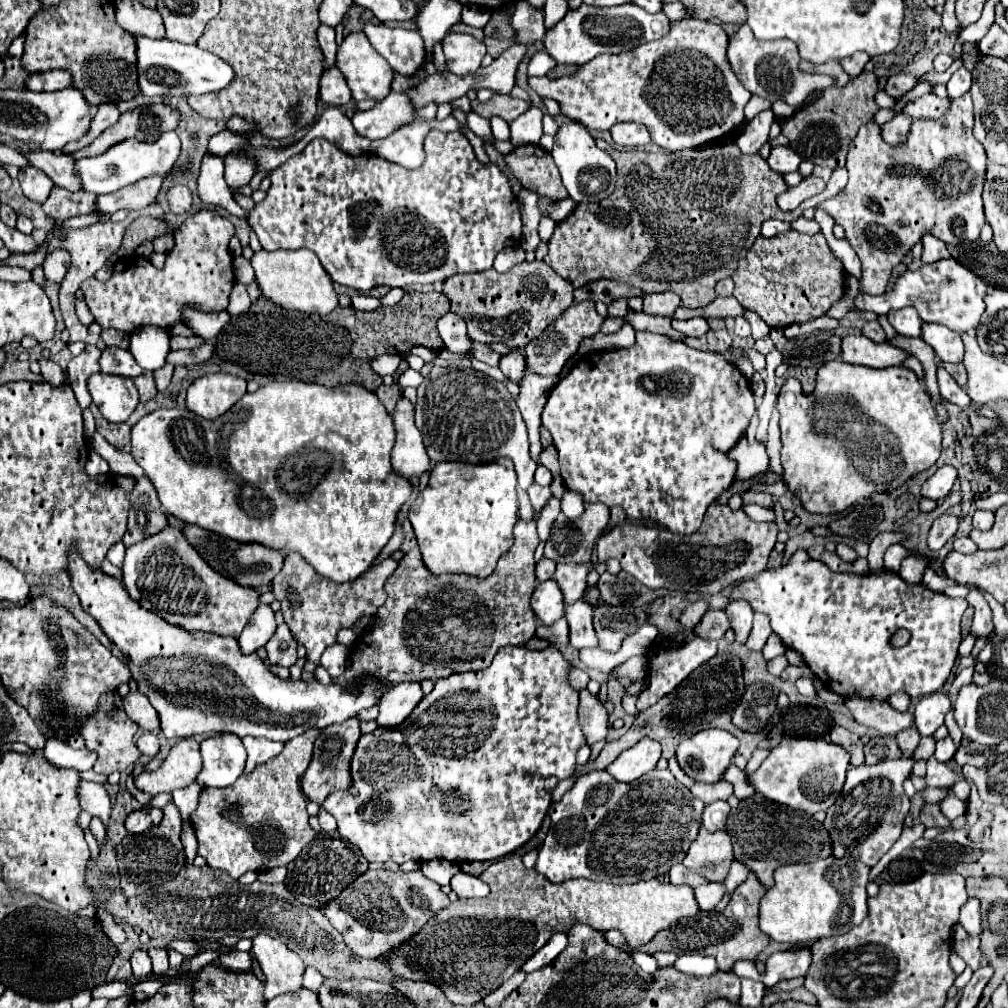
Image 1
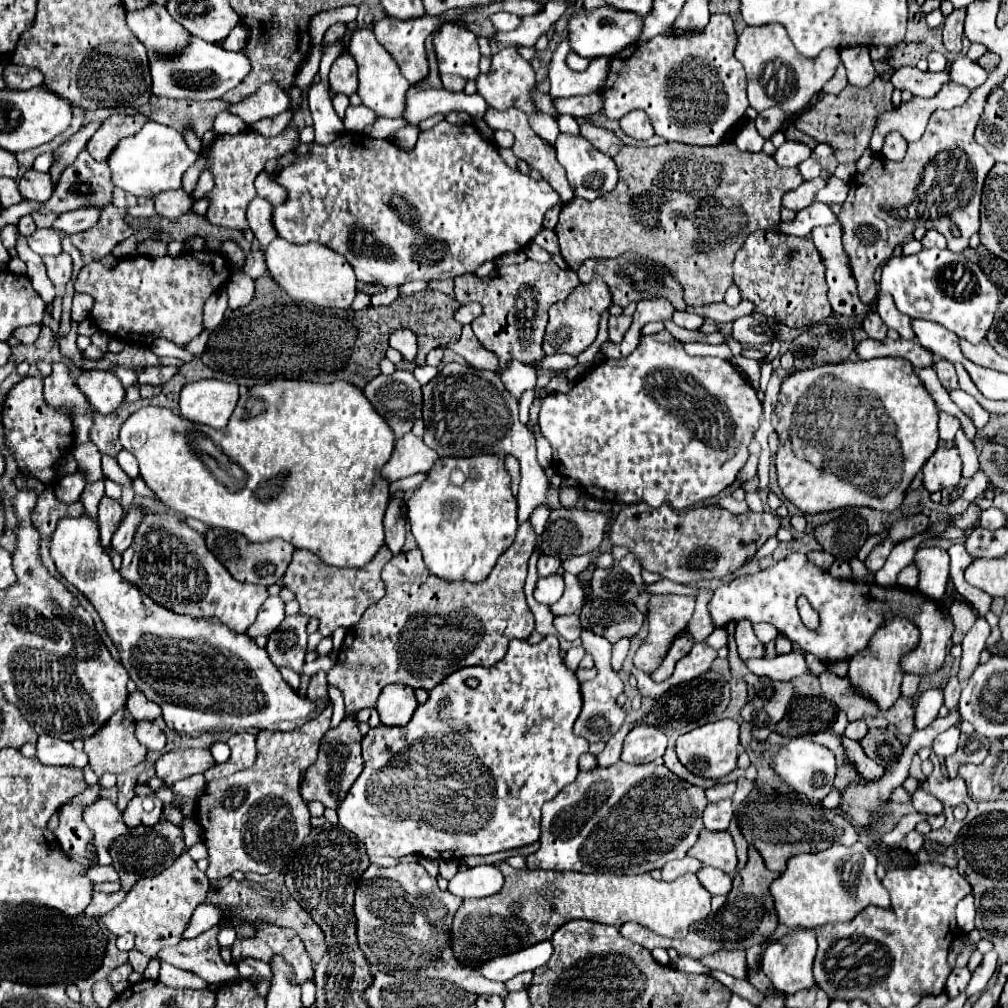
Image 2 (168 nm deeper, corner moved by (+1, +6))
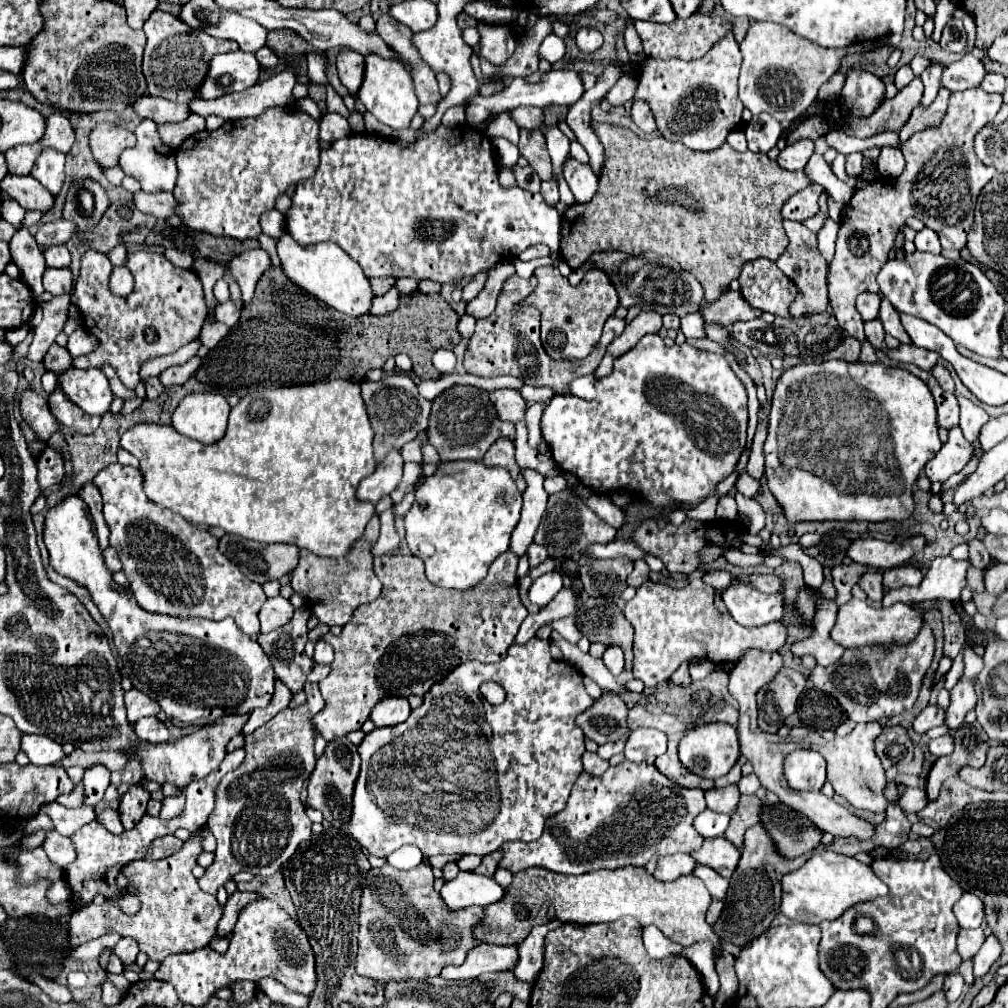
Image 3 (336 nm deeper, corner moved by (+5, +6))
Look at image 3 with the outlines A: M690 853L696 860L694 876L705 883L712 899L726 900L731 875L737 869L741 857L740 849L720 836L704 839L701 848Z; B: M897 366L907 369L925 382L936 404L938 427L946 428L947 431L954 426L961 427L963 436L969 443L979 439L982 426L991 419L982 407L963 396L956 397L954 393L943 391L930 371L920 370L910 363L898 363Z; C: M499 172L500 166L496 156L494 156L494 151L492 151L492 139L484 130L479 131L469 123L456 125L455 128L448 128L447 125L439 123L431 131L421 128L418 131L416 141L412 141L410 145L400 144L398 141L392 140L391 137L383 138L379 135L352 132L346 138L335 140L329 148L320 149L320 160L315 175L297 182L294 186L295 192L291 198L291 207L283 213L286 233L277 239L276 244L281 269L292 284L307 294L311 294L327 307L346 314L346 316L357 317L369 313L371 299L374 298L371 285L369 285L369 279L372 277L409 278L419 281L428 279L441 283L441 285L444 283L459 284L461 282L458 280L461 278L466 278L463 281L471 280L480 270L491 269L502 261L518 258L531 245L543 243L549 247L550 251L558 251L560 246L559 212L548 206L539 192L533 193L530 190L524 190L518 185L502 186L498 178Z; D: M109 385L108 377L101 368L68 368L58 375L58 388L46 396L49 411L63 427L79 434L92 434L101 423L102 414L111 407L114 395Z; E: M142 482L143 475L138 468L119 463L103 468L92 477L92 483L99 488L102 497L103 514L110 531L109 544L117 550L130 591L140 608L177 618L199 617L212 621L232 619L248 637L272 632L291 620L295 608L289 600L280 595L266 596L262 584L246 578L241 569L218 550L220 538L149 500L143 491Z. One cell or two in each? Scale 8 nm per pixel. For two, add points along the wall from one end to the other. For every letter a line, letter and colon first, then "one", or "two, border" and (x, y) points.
A: two, border (696, 863), (704, 864), (729, 879)
B: two, border (956, 397), (959, 406), (958, 425)
C: two, border (286, 233), (301, 244), (325, 240), (333, 241), (358, 265), (368, 279)
D: two, border (58, 386), (78, 407), (81, 407), (90, 414), (101, 416)
E: two, border (268, 597), (257, 612), (260, 632)

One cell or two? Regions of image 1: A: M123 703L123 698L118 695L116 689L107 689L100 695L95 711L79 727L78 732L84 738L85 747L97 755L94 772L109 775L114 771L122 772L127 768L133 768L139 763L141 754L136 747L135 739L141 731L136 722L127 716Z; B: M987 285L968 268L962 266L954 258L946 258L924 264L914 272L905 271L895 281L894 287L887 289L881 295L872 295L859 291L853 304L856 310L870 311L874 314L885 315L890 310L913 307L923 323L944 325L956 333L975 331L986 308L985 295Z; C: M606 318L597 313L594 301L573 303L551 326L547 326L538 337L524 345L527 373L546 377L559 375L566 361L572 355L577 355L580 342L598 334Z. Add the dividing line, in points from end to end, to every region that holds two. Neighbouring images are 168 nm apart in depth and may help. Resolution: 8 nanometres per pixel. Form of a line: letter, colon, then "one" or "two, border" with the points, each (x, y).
A: one
B: one
C: one

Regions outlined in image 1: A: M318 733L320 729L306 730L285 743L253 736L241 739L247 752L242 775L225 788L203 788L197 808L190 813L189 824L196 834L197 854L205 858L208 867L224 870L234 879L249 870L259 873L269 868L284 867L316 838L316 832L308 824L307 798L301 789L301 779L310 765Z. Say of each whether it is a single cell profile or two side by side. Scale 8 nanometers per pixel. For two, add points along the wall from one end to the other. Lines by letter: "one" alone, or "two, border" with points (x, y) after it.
A: two, border (285, 743), (283, 749), (274, 757), (260, 763), (250, 772), (243, 773)

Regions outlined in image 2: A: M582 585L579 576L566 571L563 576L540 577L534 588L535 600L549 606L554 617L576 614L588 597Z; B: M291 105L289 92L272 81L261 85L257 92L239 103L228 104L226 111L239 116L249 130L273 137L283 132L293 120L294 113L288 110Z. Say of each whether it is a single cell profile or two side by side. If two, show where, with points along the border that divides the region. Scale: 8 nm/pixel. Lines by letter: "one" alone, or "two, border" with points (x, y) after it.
A: two, border (562, 576), (562, 594), (550, 607)
B: two, border (287, 110), (261, 117), (248, 127)

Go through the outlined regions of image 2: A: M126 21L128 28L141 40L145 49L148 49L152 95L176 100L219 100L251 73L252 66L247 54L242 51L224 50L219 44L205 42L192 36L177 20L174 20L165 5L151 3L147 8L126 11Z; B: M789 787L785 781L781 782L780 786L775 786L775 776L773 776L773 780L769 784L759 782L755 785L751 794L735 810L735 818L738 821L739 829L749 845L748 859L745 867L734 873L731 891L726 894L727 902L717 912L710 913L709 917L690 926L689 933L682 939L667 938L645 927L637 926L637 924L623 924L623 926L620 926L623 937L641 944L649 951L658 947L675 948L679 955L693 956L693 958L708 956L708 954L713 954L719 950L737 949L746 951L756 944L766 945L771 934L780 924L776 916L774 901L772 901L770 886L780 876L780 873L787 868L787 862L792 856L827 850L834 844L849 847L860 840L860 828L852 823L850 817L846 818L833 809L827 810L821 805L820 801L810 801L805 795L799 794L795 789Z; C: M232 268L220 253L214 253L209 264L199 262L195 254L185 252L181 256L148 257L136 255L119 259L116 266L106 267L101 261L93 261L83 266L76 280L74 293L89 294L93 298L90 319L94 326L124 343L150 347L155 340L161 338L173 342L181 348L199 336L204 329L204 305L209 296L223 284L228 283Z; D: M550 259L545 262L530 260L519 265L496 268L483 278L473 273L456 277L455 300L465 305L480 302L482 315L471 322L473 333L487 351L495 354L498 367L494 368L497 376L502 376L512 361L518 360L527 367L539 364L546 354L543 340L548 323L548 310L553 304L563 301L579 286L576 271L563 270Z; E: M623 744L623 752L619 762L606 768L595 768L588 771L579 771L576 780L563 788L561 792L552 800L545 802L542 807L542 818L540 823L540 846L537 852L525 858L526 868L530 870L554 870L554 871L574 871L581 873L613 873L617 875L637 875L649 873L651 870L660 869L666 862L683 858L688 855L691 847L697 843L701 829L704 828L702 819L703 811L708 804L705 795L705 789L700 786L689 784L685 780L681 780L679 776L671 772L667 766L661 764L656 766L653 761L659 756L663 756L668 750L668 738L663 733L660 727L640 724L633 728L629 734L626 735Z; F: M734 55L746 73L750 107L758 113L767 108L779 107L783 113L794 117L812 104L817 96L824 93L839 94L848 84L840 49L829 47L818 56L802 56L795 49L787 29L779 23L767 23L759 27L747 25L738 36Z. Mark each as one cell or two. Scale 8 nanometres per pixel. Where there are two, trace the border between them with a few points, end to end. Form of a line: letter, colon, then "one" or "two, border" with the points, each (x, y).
A: two, border (192, 36), (184, 48), (173, 54), (165, 55), (152, 50), (148, 51)
B: two, border (749, 846), (753, 846), (758, 851), (764, 865), (768, 869), (779, 873)
C: one
D: one
E: two, border (620, 760), (634, 764), (652, 763)
F: two, border (841, 62), (822, 85), (822, 93)

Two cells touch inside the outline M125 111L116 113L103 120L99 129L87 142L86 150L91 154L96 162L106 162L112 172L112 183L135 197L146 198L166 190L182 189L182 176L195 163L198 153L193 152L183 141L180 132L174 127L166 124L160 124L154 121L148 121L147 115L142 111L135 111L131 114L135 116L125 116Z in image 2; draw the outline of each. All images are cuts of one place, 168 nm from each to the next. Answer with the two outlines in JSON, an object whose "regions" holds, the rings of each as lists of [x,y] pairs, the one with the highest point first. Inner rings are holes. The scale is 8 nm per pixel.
{"regions":[[[[122,111],[103,120],[87,142],[86,150],[96,162],[106,162],[120,140],[137,134],[148,121],[147,115],[142,111],[131,113],[135,116],[125,116],[124,113]]],[[[147,121],[143,128],[119,141],[107,165],[112,172],[112,183],[135,197],[146,198],[166,190],[182,189],[182,176],[195,163],[198,153],[193,152],[174,127]]]]}

